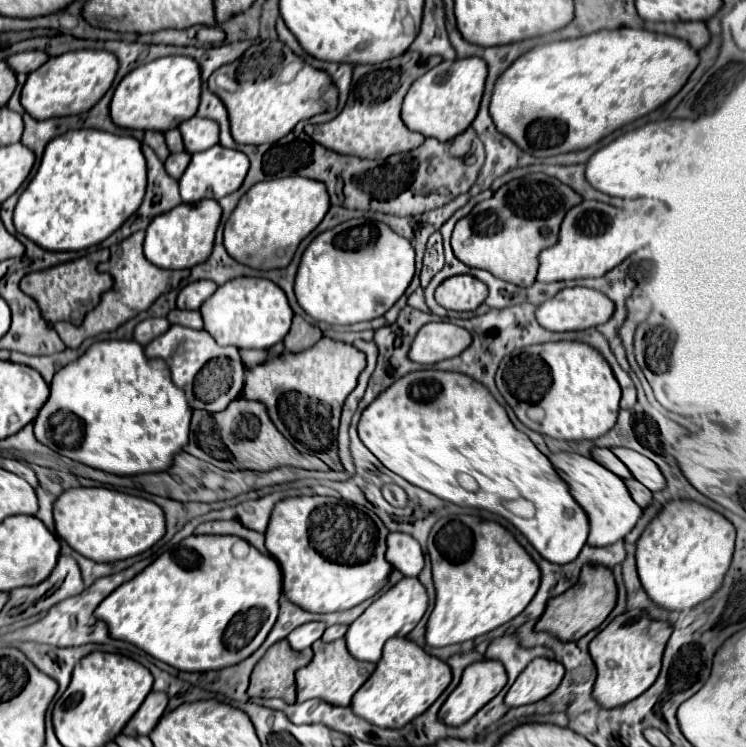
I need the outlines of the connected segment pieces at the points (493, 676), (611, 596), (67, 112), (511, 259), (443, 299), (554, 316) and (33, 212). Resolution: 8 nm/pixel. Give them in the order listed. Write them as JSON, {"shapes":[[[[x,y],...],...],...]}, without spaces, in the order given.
{"shapes":[[[[481,660],[465,668],[459,686],[449,694],[439,710],[445,724],[461,726],[473,718],[507,684],[505,666],[499,660]]],[[[585,564],[577,584],[573,588],[569,588],[567,592],[559,594],[547,602],[547,608],[545,608],[543,616],[539,618],[535,630],[547,630],[563,642],[579,640],[587,632],[595,630],[611,614],[615,604],[617,604],[617,586],[615,586],[615,578],[613,578],[611,568],[601,566],[601,564],[599,566]]],[[[77,50],[49,58],[41,68],[29,74],[21,92],[21,104],[35,120],[83,114],[111,88],[117,68],[117,58],[105,50]]],[[[529,174],[501,186],[489,200],[479,202],[465,218],[455,224],[451,236],[453,254],[471,268],[491,272],[505,282],[527,288],[535,282],[539,268],[539,252],[557,244],[559,226],[565,212],[581,204],[581,196],[573,188],[545,174]]],[[[467,274],[443,280],[435,290],[435,300],[447,310],[475,310],[487,298],[487,286]]],[[[565,288],[557,296],[545,300],[535,316],[537,322],[553,332],[587,330],[605,324],[615,312],[615,304],[591,288]]],[[[69,130],[53,138],[43,154],[41,166],[15,206],[15,228],[45,250],[83,250],[109,238],[141,206],[147,186],[147,168],[141,144],[131,136],[115,136],[103,130]]]]}

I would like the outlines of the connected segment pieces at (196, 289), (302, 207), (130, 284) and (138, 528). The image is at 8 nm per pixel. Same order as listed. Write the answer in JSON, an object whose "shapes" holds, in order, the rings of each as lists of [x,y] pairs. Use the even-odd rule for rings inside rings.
{"shapes":[[[[197,280],[187,284],[177,296],[177,308],[181,310],[199,310],[199,306],[217,290],[217,284],[211,280]]],[[[286,176],[257,182],[245,196],[239,200],[231,218],[225,224],[223,242],[237,262],[257,268],[257,270],[273,270],[285,268],[299,242],[319,226],[323,216],[329,210],[329,194],[325,184],[302,176]]],[[[135,232],[129,238],[125,238],[121,244],[111,246],[111,258],[107,262],[107,272],[113,276],[113,287],[101,296],[99,306],[85,316],[81,326],[73,326],[69,322],[57,322],[53,326],[65,346],[79,348],[79,344],[85,338],[97,336],[101,332],[117,330],[121,324],[135,318],[139,312],[147,310],[161,294],[165,294],[169,290],[171,270],[157,268],[143,256],[143,238],[145,238],[145,232]]],[[[73,488],[69,492],[63,492],[57,498],[57,504],[53,506],[53,518],[57,536],[61,536],[73,550],[81,552],[83,556],[89,556],[89,560],[101,560],[101,562],[117,562],[137,556],[149,550],[165,534],[165,514],[161,512],[161,508],[157,508],[157,504],[109,488]]]]}

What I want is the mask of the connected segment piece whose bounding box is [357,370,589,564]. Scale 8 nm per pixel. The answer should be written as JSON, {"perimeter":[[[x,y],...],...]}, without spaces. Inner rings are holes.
{"perimeter":[[[417,370],[401,376],[401,380],[395,380],[385,392],[381,392],[381,396],[377,396],[377,400],[373,400],[363,410],[357,432],[361,442],[391,472],[447,502],[485,508],[489,512],[501,514],[517,530],[521,530],[521,534],[545,560],[553,564],[567,564],[575,560],[583,544],[587,542],[587,514],[573,500],[567,484],[563,484],[547,456],[541,454],[537,446],[511,424],[505,408],[489,394],[489,390],[465,374],[453,374],[443,370]],[[519,496],[527,496],[535,502],[537,514],[531,520],[523,520],[503,506],[503,502],[515,500]]]}

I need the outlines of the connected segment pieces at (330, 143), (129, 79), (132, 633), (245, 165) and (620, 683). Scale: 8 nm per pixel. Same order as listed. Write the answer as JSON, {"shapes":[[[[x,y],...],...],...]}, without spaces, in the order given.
{"shapes":[[[[407,50],[405,54],[401,54],[393,60],[375,64],[375,66],[371,66],[371,64],[355,66],[351,94],[349,94],[349,100],[347,100],[343,112],[331,122],[313,126],[311,138],[333,152],[371,158],[371,160],[383,160],[385,156],[391,156],[397,152],[409,152],[409,150],[421,146],[425,138],[417,132],[411,132],[401,120],[401,102],[403,102],[409,86],[415,82],[415,78],[423,76],[439,62],[441,62],[441,58],[437,58],[437,56],[423,62],[419,52]]],[[[167,56],[129,72],[117,86],[111,100],[111,120],[119,128],[167,132],[191,118],[199,108],[201,70],[189,56]]],[[[189,536],[179,548],[163,552],[133,580],[109,594],[95,616],[109,626],[109,634],[145,650],[153,658],[185,670],[207,672],[235,666],[249,658],[267,638],[279,614],[281,572],[279,564],[237,536]]],[[[215,144],[213,148],[197,152],[191,156],[189,168],[185,170],[185,174],[179,180],[181,198],[183,198],[183,202],[199,202],[205,198],[221,200],[223,196],[235,192],[241,186],[241,182],[247,176],[247,170],[249,170],[249,158],[243,152]]],[[[627,610],[615,616],[589,644],[589,652],[597,666],[597,682],[593,698],[603,708],[617,708],[641,696],[659,676],[665,644],[673,628],[669,622],[653,620],[645,610]]]]}

